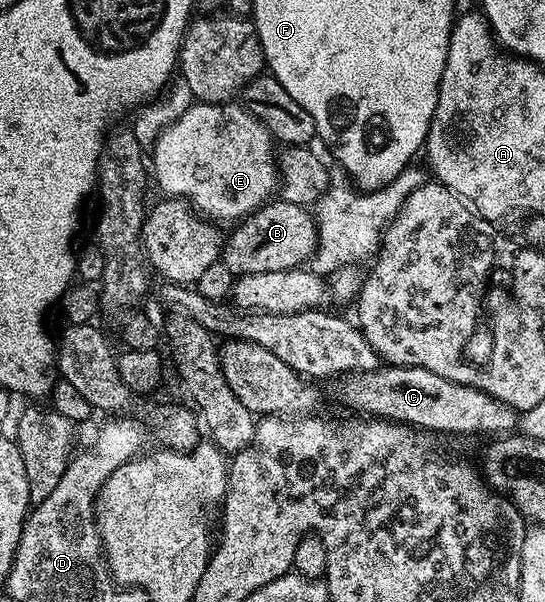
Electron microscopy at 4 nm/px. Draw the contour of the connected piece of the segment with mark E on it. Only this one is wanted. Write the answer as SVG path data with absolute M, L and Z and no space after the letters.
M208 101L194 102L192 107L189 107L182 115L177 116L160 135L156 136L153 147L153 155L151 151L151 179L157 182L157 187L165 197L174 199L187 200L190 208L194 212L200 213L204 218L212 221L214 224L222 225L221 223L229 223L228 225L236 224L238 221L245 219L262 207L267 202L270 202L271 196L278 190L279 187L279 167L275 162L275 151L273 155L273 147L275 148L275 140L269 134L269 130L262 124L250 111L245 110L244 106L238 105L236 102L230 101L227 103L210 103Z

